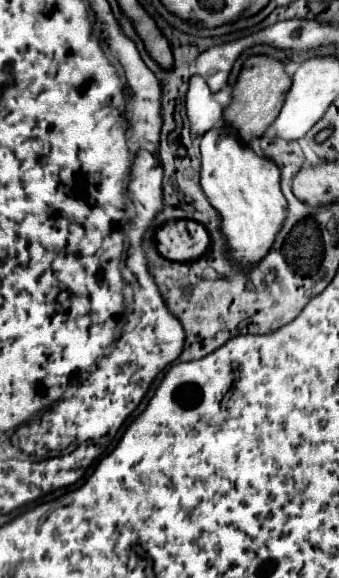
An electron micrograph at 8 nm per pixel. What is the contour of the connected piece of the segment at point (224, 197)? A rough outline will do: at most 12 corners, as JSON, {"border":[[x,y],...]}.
{"border":[[231,125],[201,137],[201,187],[231,259],[265,257],[287,215],[277,163]]}

